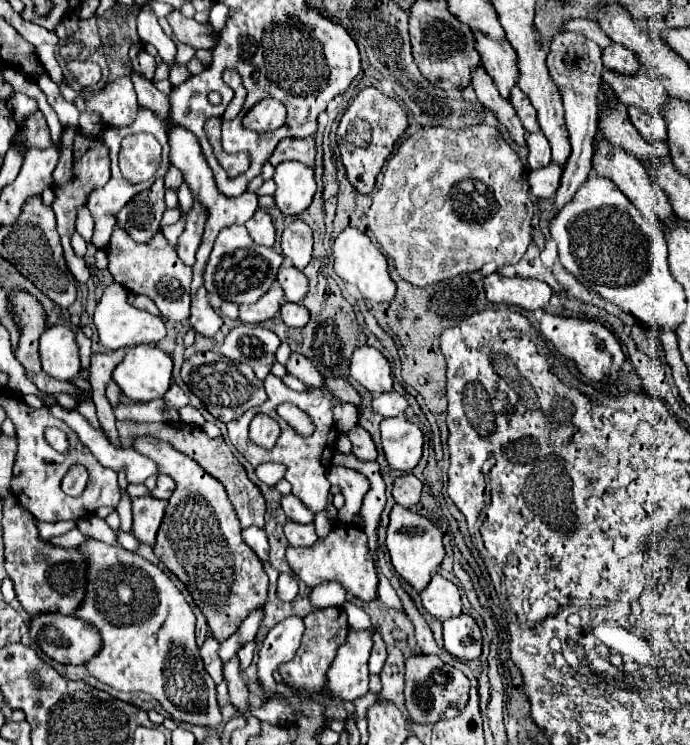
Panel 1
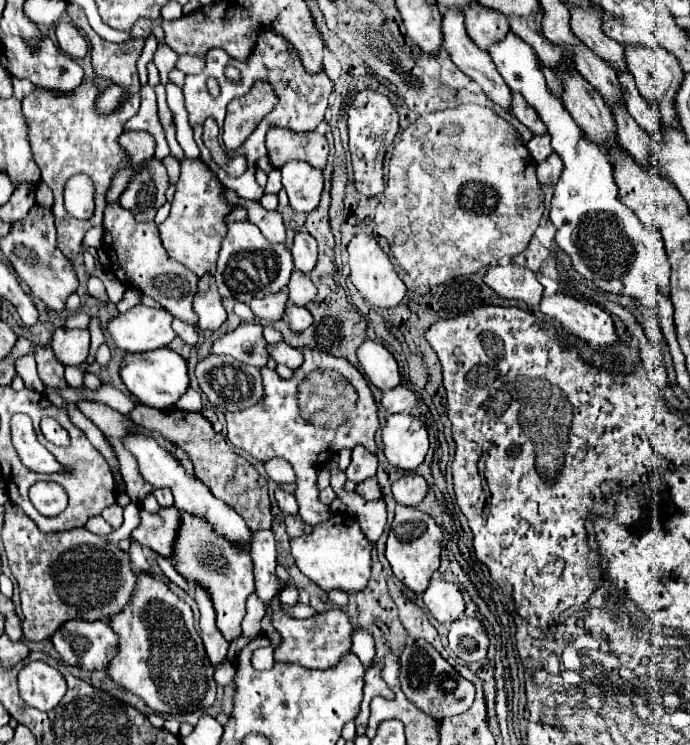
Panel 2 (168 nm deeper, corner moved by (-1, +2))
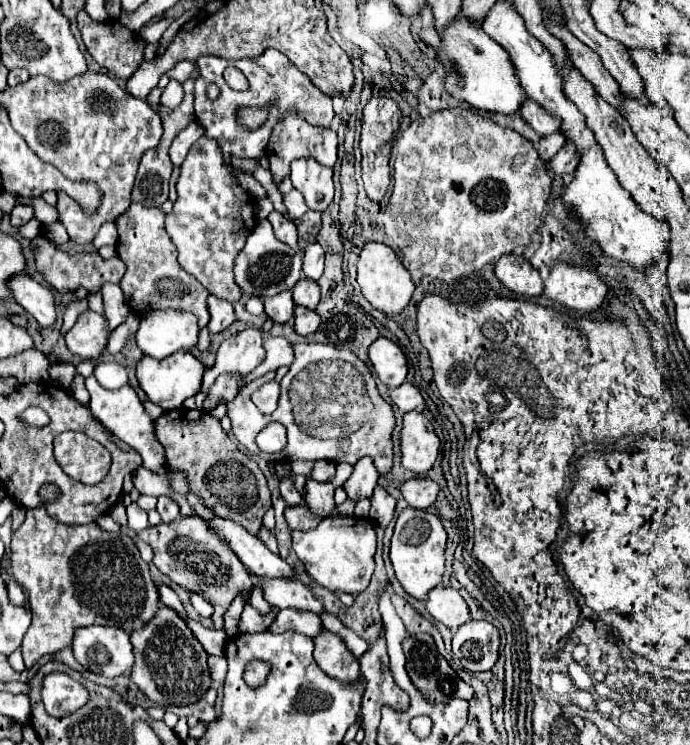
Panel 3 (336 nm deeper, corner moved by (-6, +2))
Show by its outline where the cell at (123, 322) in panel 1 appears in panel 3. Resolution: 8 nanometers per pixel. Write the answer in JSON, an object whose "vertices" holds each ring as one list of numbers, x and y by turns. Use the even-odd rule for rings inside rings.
{"vertices":[[152,310,140,320,136,346,152,358,166,358,178,350,196,346,198,324,196,316,178,310]]}

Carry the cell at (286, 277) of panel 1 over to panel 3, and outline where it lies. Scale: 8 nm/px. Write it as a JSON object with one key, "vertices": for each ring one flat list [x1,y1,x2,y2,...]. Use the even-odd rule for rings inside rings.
{"vertices":[[300,278,300,280,296,282,292,294,294,294,294,302,296,302,296,304,306,306,306,308,310,308,310,310,314,310,316,304,318,304,318,300,320,300,320,288,318,288,318,284,316,284,314,280,310,280,310,278]]}

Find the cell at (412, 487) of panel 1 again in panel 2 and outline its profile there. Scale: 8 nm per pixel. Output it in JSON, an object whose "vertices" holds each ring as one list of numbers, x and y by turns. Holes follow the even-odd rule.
{"vertices":[[407,474,393,482,393,496,399,504,417,506,427,494,427,482,419,474]]}

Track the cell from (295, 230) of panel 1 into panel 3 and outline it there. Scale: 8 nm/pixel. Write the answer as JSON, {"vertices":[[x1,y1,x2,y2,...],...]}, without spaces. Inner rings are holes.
{"vertices":[[312,242,304,250,304,274,310,280,318,280,324,272,324,250,318,242]]}

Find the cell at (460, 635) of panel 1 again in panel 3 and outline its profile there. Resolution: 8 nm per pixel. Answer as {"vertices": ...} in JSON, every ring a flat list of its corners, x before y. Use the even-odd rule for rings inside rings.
{"vertices":[[470,620,458,628,452,638,452,652,460,658,464,670,486,672,498,660,500,634,494,624]]}

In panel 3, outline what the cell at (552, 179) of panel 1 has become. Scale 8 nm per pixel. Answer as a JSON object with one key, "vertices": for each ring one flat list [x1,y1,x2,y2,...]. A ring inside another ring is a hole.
{"vertices":[[570,142,562,146,562,150,550,160,550,170,558,176,562,176,566,182,572,178,574,170,578,166,578,154]]}

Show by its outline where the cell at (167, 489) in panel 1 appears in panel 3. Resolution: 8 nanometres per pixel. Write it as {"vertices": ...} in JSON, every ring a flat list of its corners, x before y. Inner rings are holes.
{"vertices":[[160,496,156,510,158,510,158,514,162,516,162,522,172,522,172,520,178,518,180,506,176,504,176,500,172,500,172,498,168,498,168,496]]}

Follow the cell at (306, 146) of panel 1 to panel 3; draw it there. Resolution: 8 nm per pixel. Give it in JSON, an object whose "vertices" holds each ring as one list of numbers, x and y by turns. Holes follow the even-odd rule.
{"vertices":[[298,114,280,120,274,126,272,136,270,136,270,142,266,146,266,156,270,160,270,170,272,170,272,176,274,176,276,184,280,184,282,178,290,174,292,160,306,156,306,158,314,158,320,164,332,168,334,162,336,162,336,154,338,154,338,138,336,138,336,132,330,130,330,128,310,126,310,124,306,124,306,120,298,118]]}

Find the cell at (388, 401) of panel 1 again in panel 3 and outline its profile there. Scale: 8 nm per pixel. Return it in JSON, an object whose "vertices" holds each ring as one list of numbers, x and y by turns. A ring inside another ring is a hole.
{"vertices":[[410,382,390,390,390,398,392,398,392,402,398,406,398,410,402,414,406,414,410,410,418,410,424,404,424,398,422,398,420,390]]}

